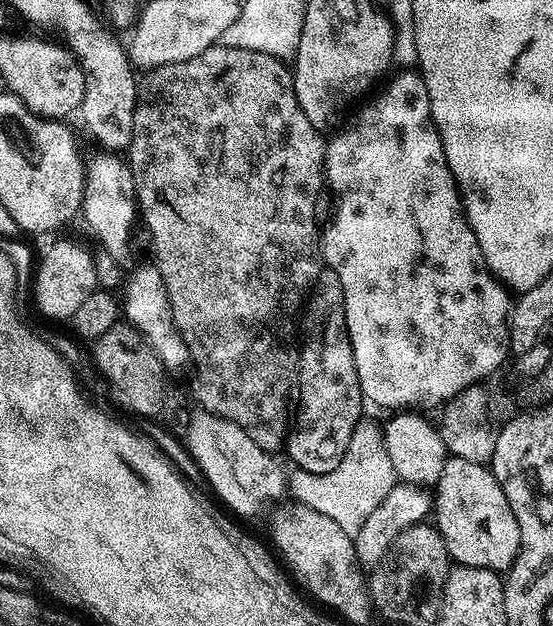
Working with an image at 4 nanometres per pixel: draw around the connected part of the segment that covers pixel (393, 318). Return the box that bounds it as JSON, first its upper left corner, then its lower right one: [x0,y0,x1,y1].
[319,72,511,412]

